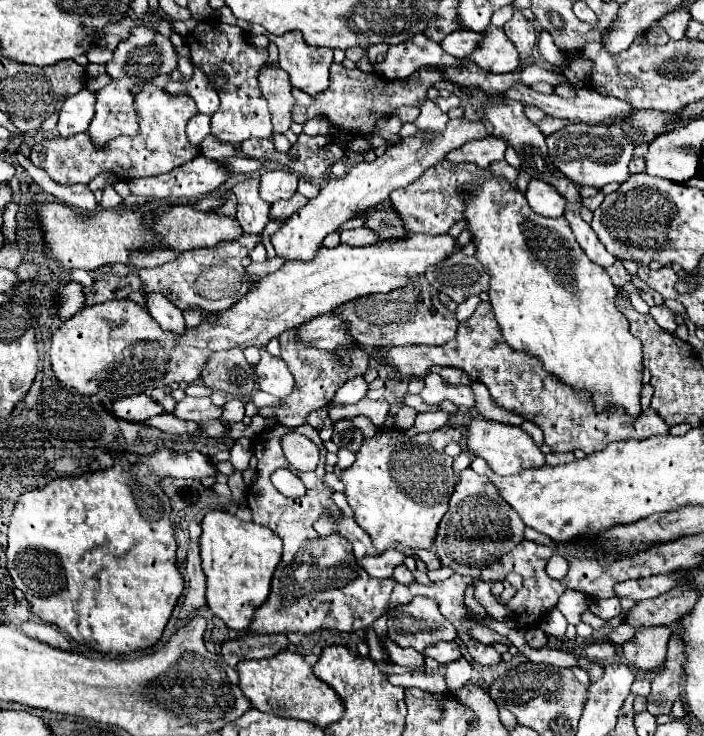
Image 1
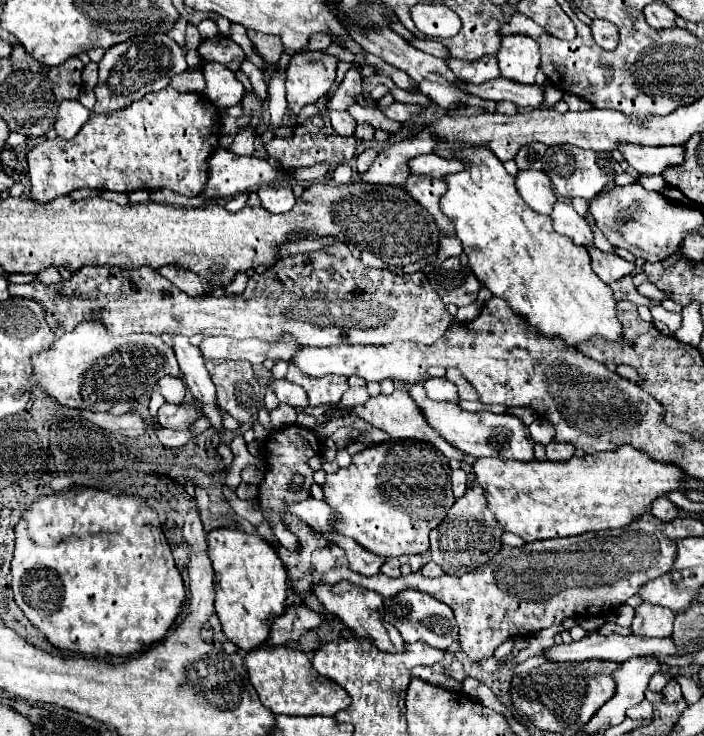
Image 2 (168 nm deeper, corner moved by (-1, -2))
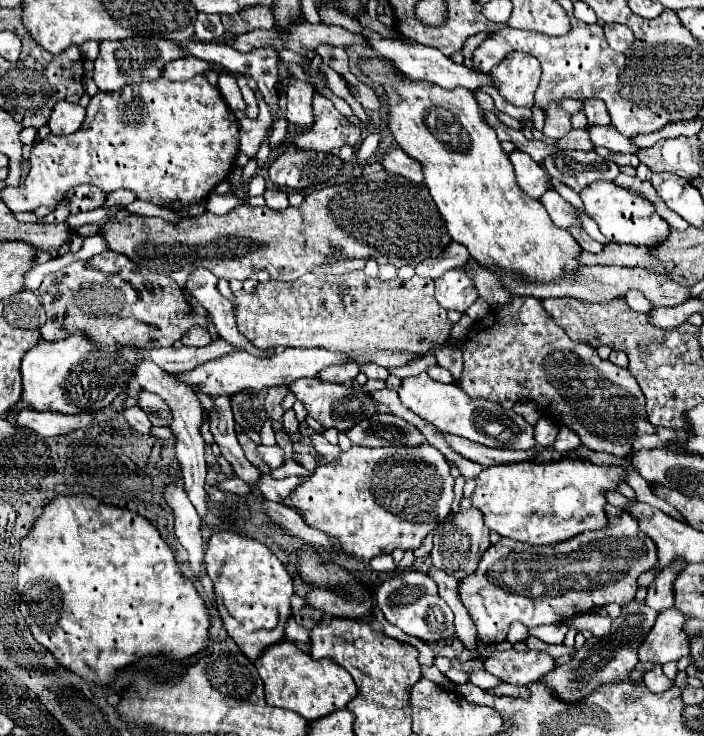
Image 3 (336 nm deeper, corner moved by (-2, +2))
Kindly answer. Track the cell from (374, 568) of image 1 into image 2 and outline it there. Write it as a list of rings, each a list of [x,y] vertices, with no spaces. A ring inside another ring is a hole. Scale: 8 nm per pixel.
[[[324,532],[322,538],[326,538],[328,542],[336,544],[338,548],[344,550],[344,554],[348,558],[348,568],[352,572],[358,572],[362,576],[374,576],[380,572],[380,566],[384,564],[384,560],[378,560],[378,556],[374,556],[372,552],[366,552],[356,540],[350,540],[336,532],[330,532],[330,534]]]

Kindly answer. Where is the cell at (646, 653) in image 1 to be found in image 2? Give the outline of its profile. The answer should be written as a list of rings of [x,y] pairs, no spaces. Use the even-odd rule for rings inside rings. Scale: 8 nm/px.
[[[642,602],[636,608],[632,632],[642,636],[670,636],[672,624],[674,624],[674,612],[656,604]]]

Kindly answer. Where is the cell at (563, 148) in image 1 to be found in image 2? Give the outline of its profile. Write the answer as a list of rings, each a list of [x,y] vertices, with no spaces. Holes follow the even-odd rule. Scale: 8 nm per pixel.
[[[570,144],[550,146],[544,154],[542,164],[544,164],[542,170],[552,180],[558,196],[564,196],[564,198],[576,198],[578,196],[584,200],[592,200],[598,192],[602,192],[608,184],[612,184],[616,176],[620,176],[624,172],[620,168],[620,164],[610,156],[610,152],[590,152],[590,150],[574,148]]]

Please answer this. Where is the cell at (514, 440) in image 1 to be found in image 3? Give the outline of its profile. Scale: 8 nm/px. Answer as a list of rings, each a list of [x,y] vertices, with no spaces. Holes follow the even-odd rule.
[[[425,372],[403,380],[403,384],[399,388],[399,398],[401,398],[403,406],[407,406],[411,412],[421,416],[429,424],[437,426],[445,434],[463,436],[463,438],[483,444],[487,448],[527,450],[527,448],[537,446],[535,436],[533,436],[533,426],[527,424],[523,416],[515,414],[513,410],[503,410],[497,402],[473,400],[457,384],[435,382]]]

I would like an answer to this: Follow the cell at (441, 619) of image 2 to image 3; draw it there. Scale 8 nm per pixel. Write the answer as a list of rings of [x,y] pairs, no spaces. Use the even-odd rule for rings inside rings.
[[[405,572],[405,574],[399,574],[399,576],[385,580],[375,590],[375,602],[377,602],[379,610],[385,614],[387,622],[399,626],[405,634],[415,636],[423,642],[433,644],[439,640],[447,640],[455,634],[451,608],[439,596],[437,584],[423,572]]]

